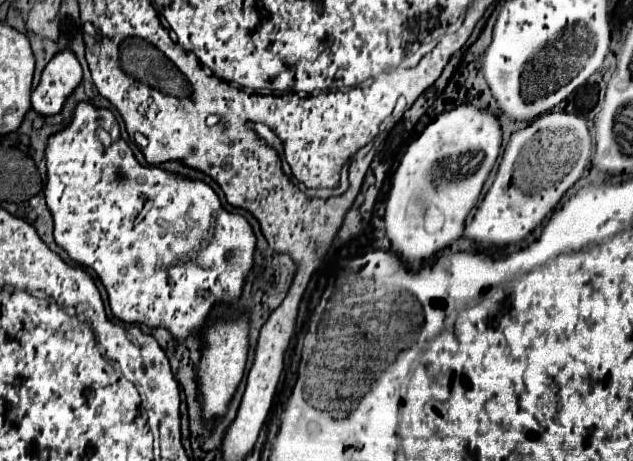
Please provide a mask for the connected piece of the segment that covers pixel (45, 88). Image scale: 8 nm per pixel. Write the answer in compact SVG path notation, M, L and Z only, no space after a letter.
M59 52L43 70L39 86L33 90L33 110L41 116L55 116L63 110L65 100L81 84L81 64L75 54Z

